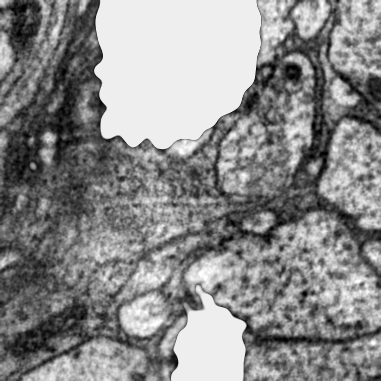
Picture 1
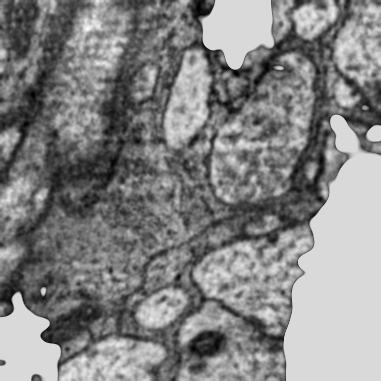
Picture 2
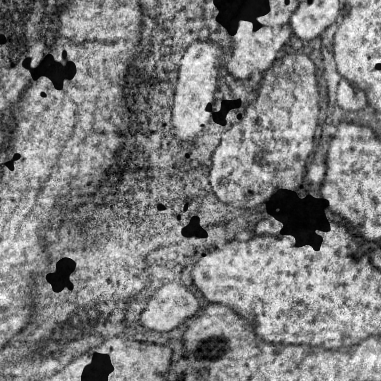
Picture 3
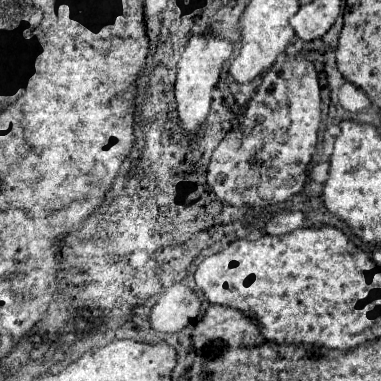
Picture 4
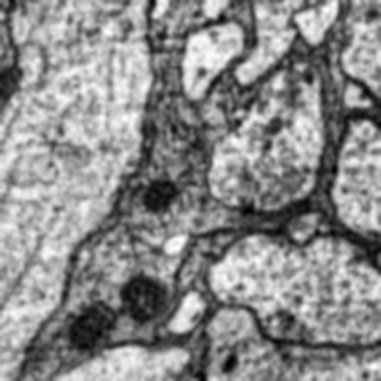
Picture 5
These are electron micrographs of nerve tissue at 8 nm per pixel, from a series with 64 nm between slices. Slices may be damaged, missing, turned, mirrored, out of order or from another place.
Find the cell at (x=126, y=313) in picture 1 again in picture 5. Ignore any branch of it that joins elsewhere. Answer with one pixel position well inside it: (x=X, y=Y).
(x=192, y=308)

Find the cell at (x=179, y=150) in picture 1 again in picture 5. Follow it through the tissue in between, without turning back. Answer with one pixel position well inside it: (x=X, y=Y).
(x=209, y=51)

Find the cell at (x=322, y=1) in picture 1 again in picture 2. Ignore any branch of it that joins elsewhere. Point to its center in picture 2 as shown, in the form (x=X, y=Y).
(x=310, y=20)

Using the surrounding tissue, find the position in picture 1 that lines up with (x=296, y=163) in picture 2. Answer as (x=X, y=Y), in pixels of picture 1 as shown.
(x=303, y=162)

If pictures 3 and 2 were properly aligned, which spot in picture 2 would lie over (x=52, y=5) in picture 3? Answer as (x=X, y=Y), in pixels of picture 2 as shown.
(x=56, y=7)

